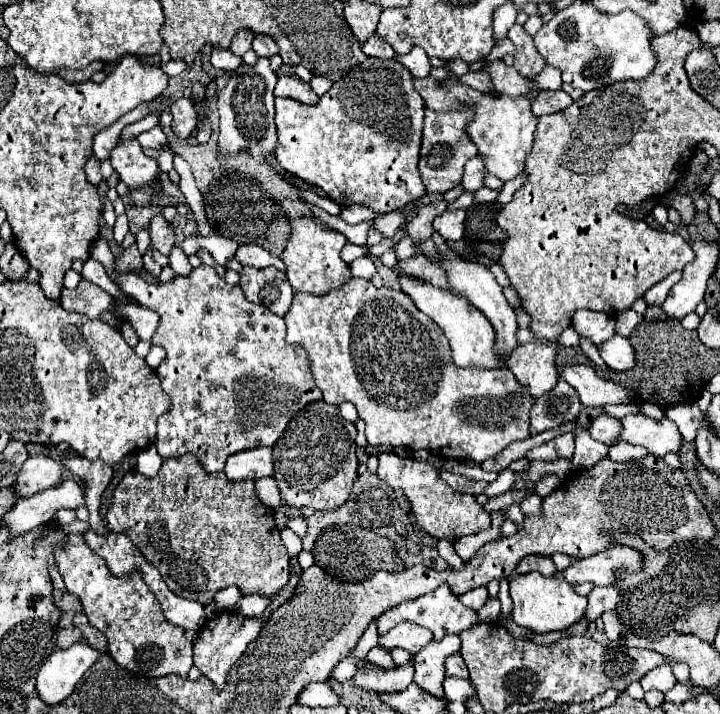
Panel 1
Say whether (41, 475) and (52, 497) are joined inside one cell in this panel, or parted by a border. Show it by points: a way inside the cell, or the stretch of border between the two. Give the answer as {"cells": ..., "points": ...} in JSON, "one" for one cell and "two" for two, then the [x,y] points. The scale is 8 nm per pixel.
{"cells":"two","points":[[18,498],[30,498],[43,490],[47,490],[47,488],[54,488],[62,482],[64,477]]}

